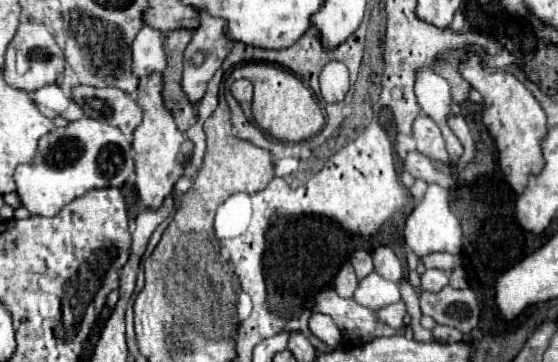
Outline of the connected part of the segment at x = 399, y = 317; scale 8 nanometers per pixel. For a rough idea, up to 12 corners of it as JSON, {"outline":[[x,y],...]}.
{"outline":[[389,304],[375,312],[381,322],[399,330],[405,304]]}

